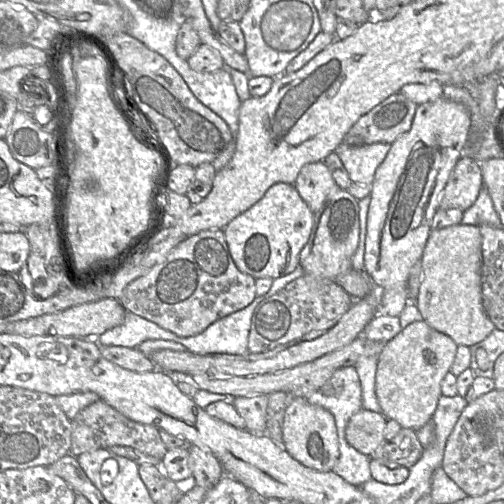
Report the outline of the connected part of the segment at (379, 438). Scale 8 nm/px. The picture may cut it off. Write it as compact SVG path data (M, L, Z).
M361 409L345 428L347 442L359 452L370 456L385 440L387 418L378 412Z

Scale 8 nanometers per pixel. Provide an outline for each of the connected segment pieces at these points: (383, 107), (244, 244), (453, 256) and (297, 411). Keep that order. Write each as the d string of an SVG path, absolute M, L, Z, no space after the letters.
M397 92L364 114L347 132L343 143L362 146L392 144L410 130L418 105Z
M278 182L248 210L235 217L225 228L229 252L237 268L255 279L276 279L293 272L314 224L314 213L293 184Z
M458 224L431 230L423 256L423 280L415 300L423 319L437 331L448 335L457 345L473 346L483 341L496 327L488 317L482 298L482 236L479 226Z
M301 396L290 398L283 422L284 449L298 462L317 471L333 471L339 456L337 428L333 414Z

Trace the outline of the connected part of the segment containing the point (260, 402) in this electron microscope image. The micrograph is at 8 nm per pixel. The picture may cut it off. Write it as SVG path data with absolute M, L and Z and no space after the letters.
M268 395L236 397L232 404L246 423L246 430L266 434L269 420Z

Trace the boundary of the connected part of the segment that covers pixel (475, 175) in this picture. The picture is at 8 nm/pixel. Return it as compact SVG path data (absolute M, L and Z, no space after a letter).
M462 156L454 167L440 198L439 208L460 209L463 212L470 208L476 201L479 191L483 186L482 172L473 156Z

